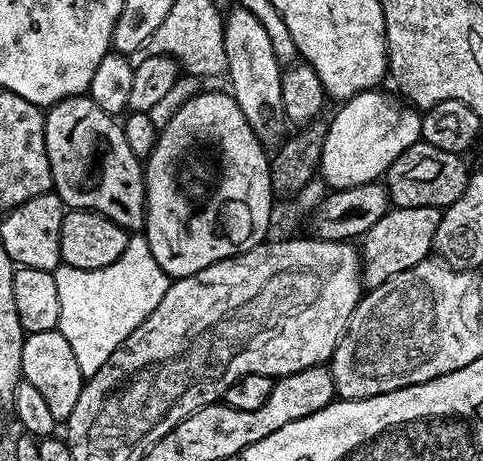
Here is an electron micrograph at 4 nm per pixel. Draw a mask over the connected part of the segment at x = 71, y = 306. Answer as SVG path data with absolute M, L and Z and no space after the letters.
M132 235L128 238L128 246L122 252L120 258L114 260L109 266L101 267L98 270L79 270L77 267L70 267L60 264L54 271L58 283L58 307L60 308L60 324L58 326L61 335L70 343L74 351L74 359L78 359L78 371L82 371L85 379L92 377L114 355L116 348L122 344L135 329L148 318L150 311L162 303L162 295L166 295L170 278L162 267L158 267L158 259L148 246L147 236Z

